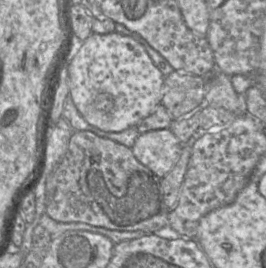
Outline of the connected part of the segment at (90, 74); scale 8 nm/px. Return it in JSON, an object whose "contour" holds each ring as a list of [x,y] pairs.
{"contour":[[[112,32],[109,34],[93,34],[83,42],[76,42],[75,48],[71,53],[67,63],[70,96],[82,117],[92,126],[105,132],[122,132],[128,128],[136,127],[141,120],[146,118],[151,112],[161,104],[163,95],[164,75],[153,64],[147,51],[139,42],[133,38]]]}

